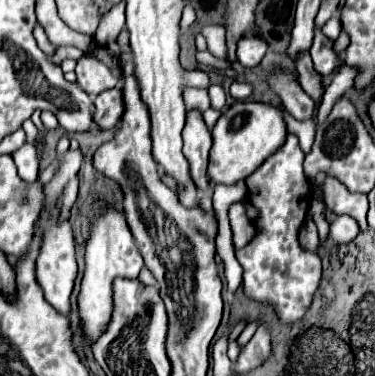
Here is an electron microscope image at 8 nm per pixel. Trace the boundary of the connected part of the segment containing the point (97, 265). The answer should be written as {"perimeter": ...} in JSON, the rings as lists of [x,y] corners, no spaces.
{"perimeter":[[[106,211],[106,215],[102,215],[92,225],[90,239],[86,245],[86,273],[82,279],[82,291],[78,295],[80,317],[84,321],[84,331],[86,331],[88,343],[94,343],[102,335],[106,323],[110,321],[114,277],[136,279],[142,265],[144,265],[144,259],[140,257],[140,251],[134,243],[134,237],[130,233],[130,227],[128,227],[124,215],[116,213],[116,211]]]}

